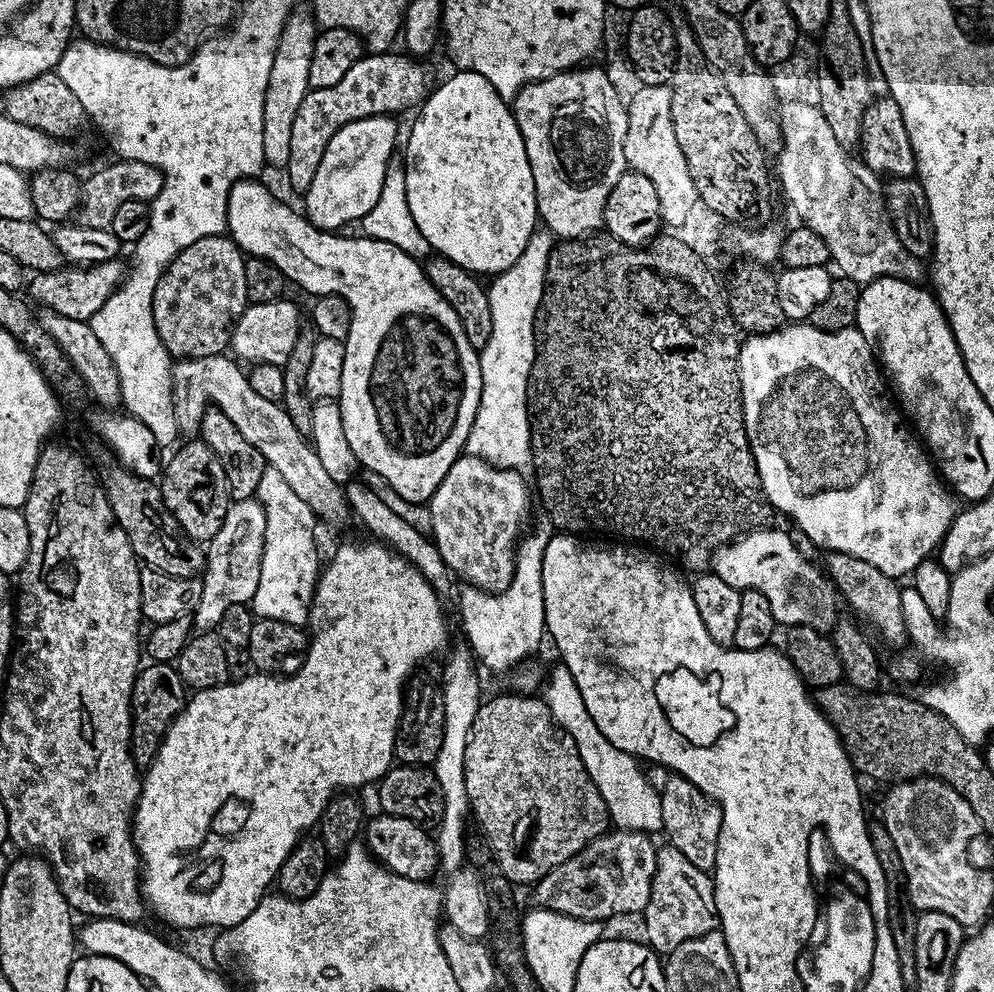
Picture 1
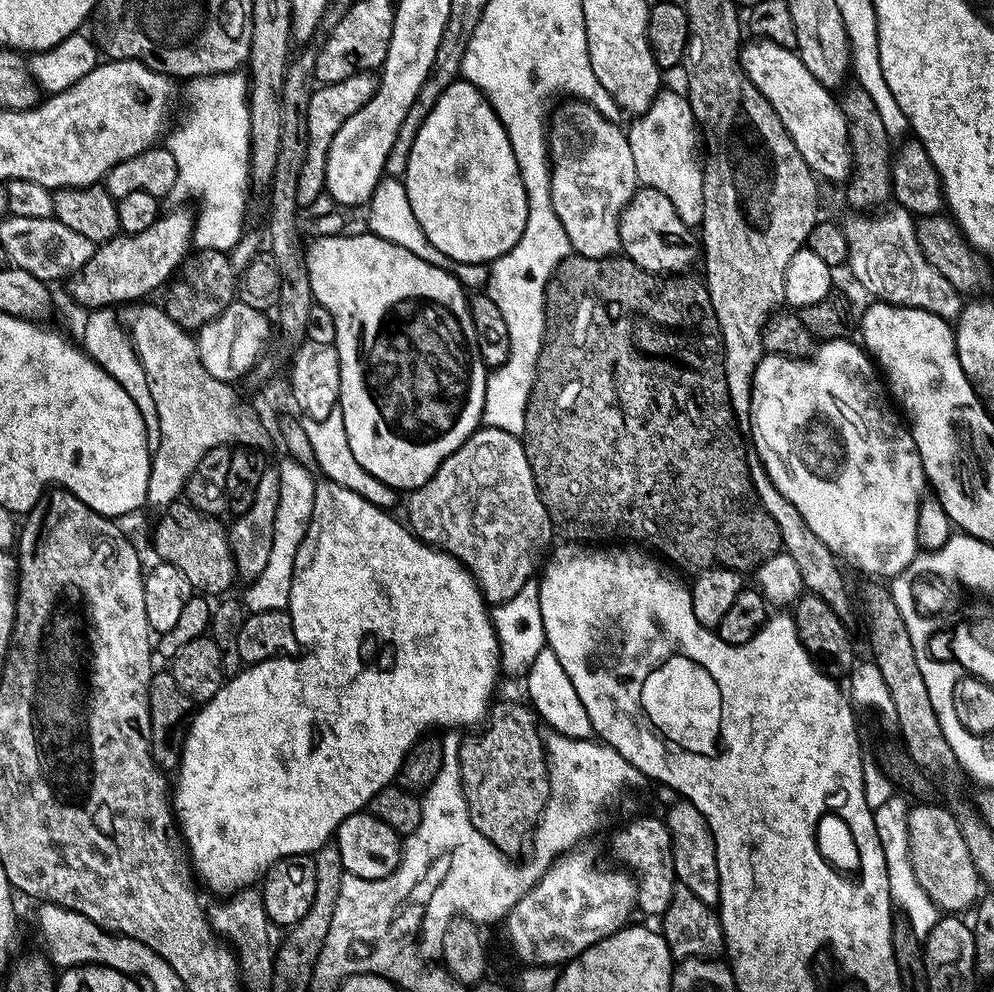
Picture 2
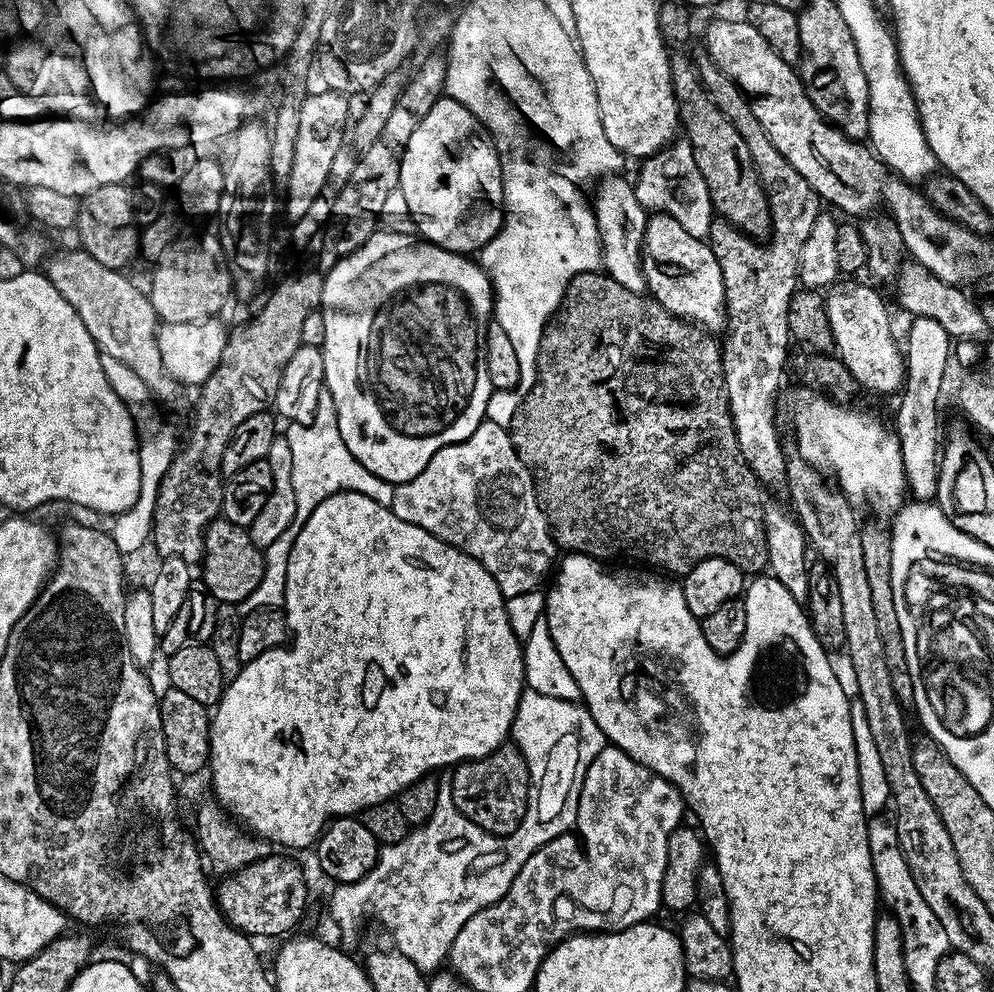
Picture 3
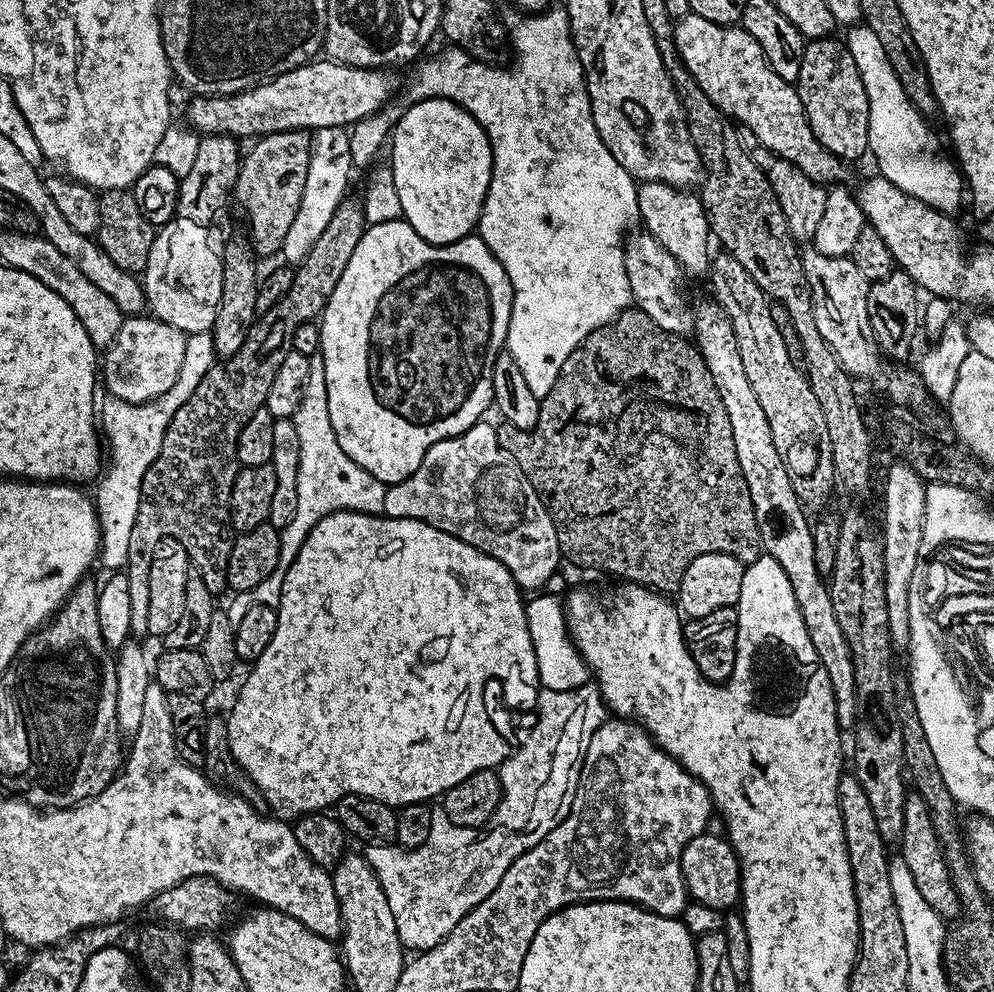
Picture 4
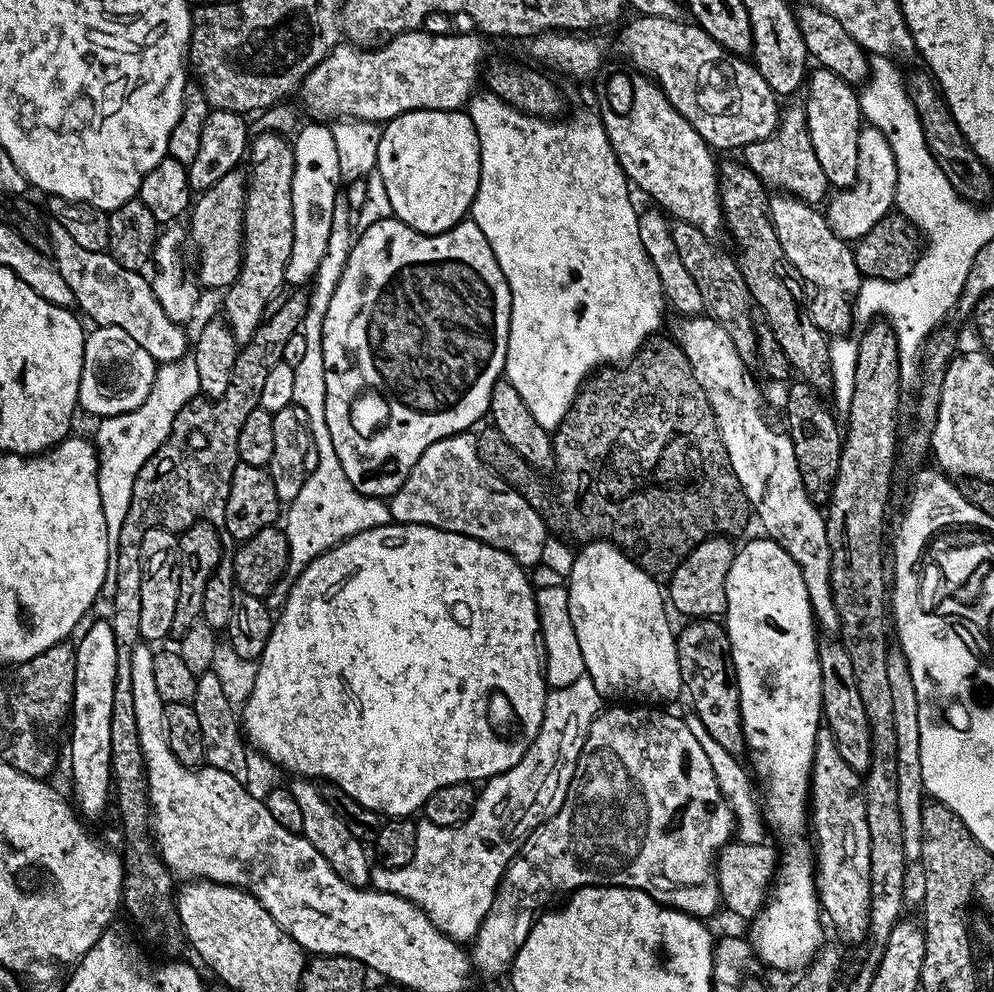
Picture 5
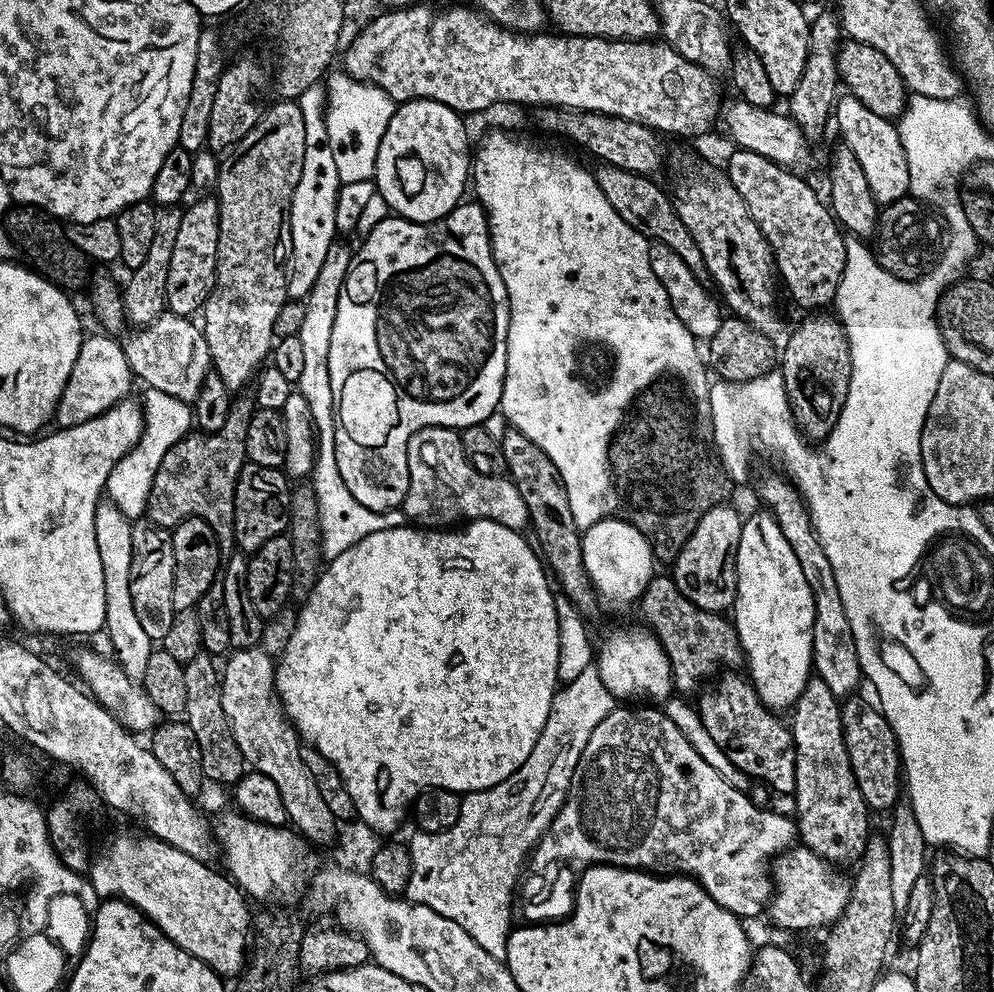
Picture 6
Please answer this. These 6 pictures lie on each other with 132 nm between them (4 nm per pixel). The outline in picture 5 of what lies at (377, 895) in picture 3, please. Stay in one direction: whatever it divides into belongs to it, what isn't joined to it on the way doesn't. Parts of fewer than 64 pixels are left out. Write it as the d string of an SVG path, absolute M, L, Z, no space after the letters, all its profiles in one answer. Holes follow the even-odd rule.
M587 674L569 680L572 681L565 688L547 693L542 726L524 749L523 758L479 789L476 808L468 819L454 828L417 823L414 858L401 868L373 867L371 887L414 902L451 940L476 939L476 932L494 902L500 879L524 847L525 838L562 806L588 727L601 711L602 697Z

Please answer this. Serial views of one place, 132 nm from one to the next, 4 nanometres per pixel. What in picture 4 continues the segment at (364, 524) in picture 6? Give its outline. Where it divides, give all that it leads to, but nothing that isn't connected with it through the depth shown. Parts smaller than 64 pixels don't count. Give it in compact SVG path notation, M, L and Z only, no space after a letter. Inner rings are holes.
M319 354L308 357L308 373L306 374L304 393L300 399L298 410L290 419L293 426L298 430L298 438L300 439L298 510L294 510L294 518L290 518L290 522L286 522L286 526L280 529L278 566L274 570L270 570L269 576L258 586L254 586L254 590L250 594L251 599L258 604L275 605L277 601L279 601L282 582L284 581L284 575L290 566L290 562L294 562L298 550L302 550L302 542L306 542L306 534L310 534L310 530L314 530L316 523L322 518L326 518L326 514L341 512L342 510L350 510L351 512L370 512L373 514L380 514L384 511L386 485L378 478L374 478L374 474L362 470L362 466L358 466L358 462L354 462L350 459L350 457L342 450L342 446L338 446L338 438L334 434L334 426L330 426L328 395L326 394L326 374L324 373L324 357Z

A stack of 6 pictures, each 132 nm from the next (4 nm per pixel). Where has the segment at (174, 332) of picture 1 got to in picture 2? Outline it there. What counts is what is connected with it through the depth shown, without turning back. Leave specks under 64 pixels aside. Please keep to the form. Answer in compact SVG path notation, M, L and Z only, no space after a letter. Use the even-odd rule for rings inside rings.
M209 248L193 251L184 261L175 279L167 285L168 297L162 301L162 307L170 318L174 318L174 322L178 326L182 326L186 330L198 330L209 324L214 318L218 318L222 314L222 310L226 310L226 306L237 299L237 279L238 272L231 266L229 253L215 252Z

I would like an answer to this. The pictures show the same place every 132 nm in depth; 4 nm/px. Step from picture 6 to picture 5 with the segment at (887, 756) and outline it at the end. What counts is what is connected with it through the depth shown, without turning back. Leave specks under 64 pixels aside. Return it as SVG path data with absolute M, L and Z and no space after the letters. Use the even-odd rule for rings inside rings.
M821 639L818 644L824 707L822 720L827 731L834 734L834 742L838 742L838 751L844 761L850 765L850 770L863 774L870 766L872 739L870 722L866 718L866 709L863 708L862 698L858 694L858 682L854 679L854 666L850 663L850 654L846 654L843 643L839 639L824 639Z

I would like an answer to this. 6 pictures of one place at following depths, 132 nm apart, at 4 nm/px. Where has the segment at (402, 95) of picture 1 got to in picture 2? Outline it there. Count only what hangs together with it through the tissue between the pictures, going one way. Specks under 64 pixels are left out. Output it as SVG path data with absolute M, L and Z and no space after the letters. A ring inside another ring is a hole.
M359 72L350 78L342 78L342 82L320 84L310 98L310 110L306 110L306 162L302 162L302 175L298 177L297 205L312 204L326 189L326 154L330 154L330 142L334 142L334 134L342 130L342 122L350 118L350 114L358 114L370 98L374 98L378 80L372 72Z

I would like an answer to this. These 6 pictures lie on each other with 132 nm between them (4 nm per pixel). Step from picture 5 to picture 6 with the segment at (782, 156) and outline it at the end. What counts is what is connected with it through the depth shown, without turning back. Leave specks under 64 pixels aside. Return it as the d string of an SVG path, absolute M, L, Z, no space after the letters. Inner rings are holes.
M835 11L824 12L821 16L812 16L808 26L808 57L806 58L806 66L802 70L802 82L798 82L798 86L794 86L791 96L787 97L786 107L787 115L792 117L792 121L802 129L805 136L815 138L824 127L829 127L830 117L834 112L834 105L838 99L838 91L841 87L840 75L838 74L838 66L836 65L836 52L840 49L842 43L842 29L840 26L840 17Z

